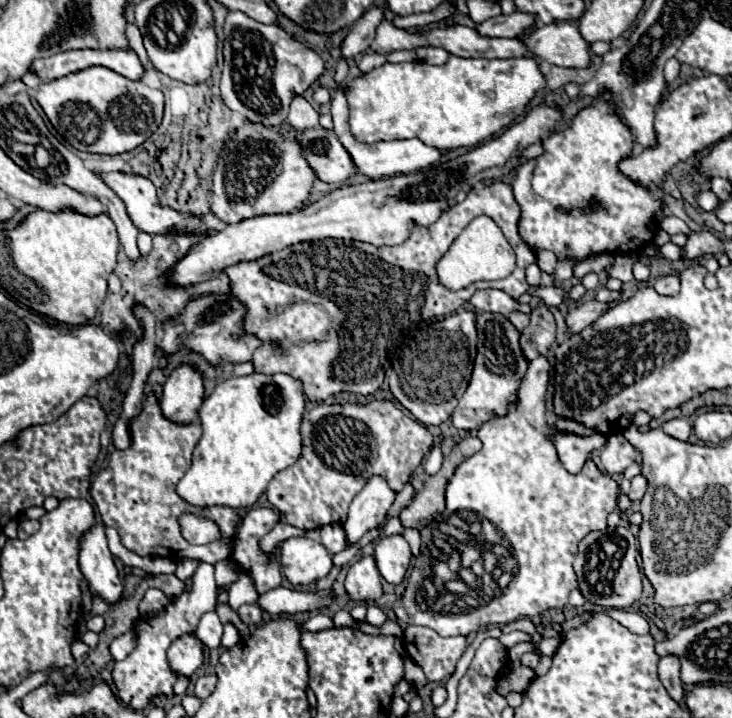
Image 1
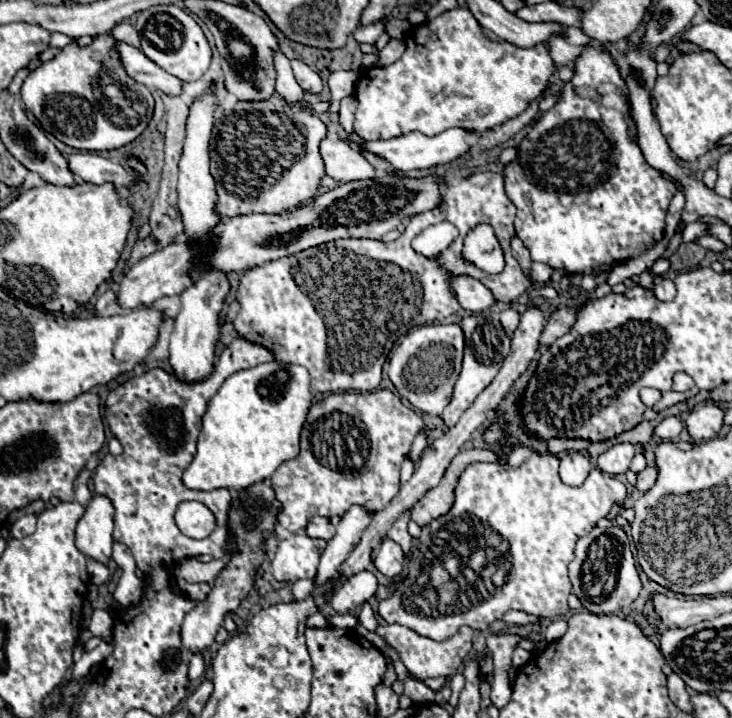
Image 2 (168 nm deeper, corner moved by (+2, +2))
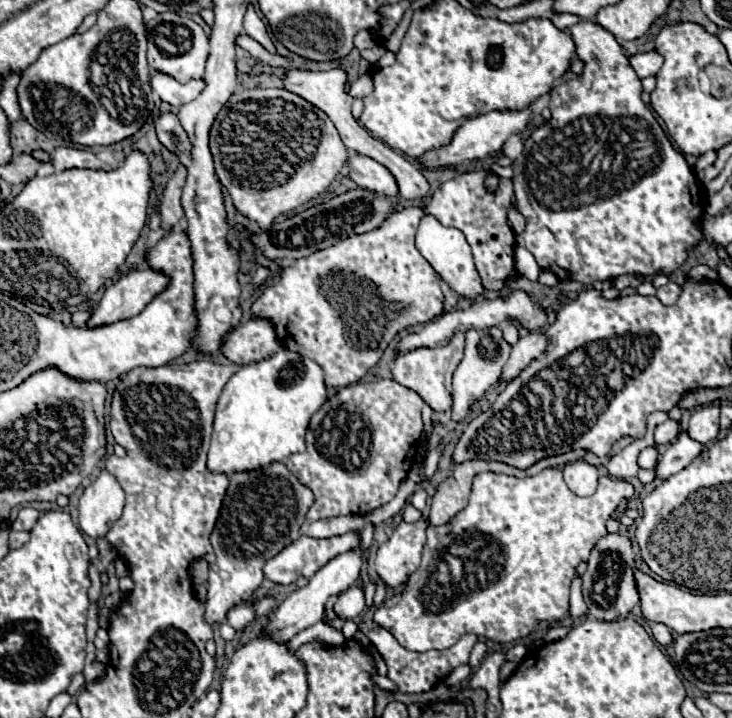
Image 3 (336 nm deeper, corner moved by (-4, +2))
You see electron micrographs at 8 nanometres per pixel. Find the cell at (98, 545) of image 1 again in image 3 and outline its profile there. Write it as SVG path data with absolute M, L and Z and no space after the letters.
M100 470L96 480L80 496L78 524L90 538L104 538L106 530L120 518L122 506L122 486L108 470Z

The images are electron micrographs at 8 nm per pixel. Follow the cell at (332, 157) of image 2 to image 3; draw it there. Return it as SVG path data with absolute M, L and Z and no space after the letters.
M352 152L350 162L348 162L348 176L360 188L372 190L386 198L398 196L398 184L396 184L396 178L390 174L390 170L368 156L360 156Z

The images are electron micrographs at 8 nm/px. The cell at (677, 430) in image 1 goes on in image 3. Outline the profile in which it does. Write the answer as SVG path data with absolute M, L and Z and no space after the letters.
M666 420L664 424L656 426L656 432L654 432L656 444L670 444L676 440L676 436L678 436L678 422L676 420Z

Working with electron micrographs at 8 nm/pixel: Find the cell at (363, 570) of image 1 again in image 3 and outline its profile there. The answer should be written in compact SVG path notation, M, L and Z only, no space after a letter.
M358 586L348 588L346 592L342 592L334 604L334 612L338 618L344 620L352 620L356 616L360 616L360 612L366 608L364 604L364 592Z

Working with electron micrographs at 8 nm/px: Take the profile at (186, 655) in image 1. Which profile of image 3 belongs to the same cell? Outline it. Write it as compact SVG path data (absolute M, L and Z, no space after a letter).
M282 462L230 474L230 486L210 534L210 544L216 554L216 562L210 566L208 576L206 620L210 624L224 622L234 604L250 598L258 590L264 580L264 564L300 536L300 528L306 522L306 512L312 504L312 490L304 486Z

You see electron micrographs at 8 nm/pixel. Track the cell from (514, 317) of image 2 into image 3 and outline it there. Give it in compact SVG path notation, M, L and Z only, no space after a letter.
M504 322L500 328L502 328L502 334L504 334L504 340L506 340L510 346L518 342L520 334L518 334L518 328L516 328L512 322Z

